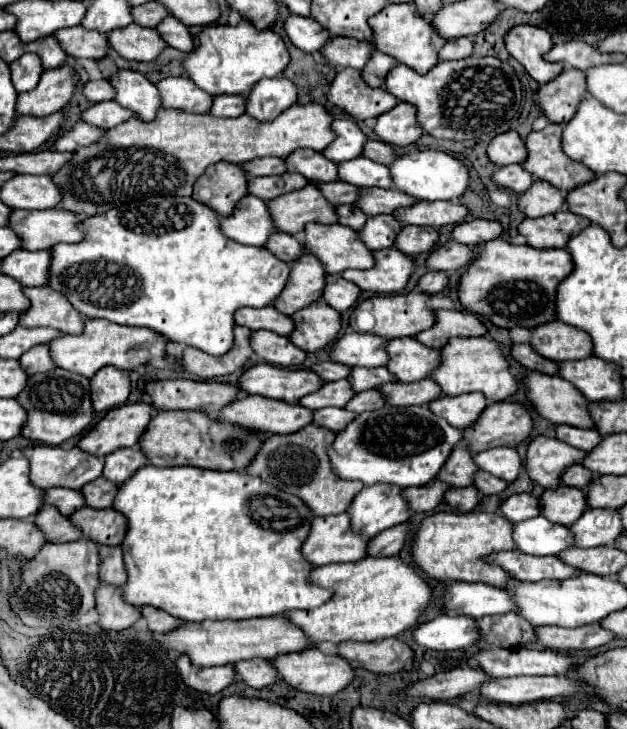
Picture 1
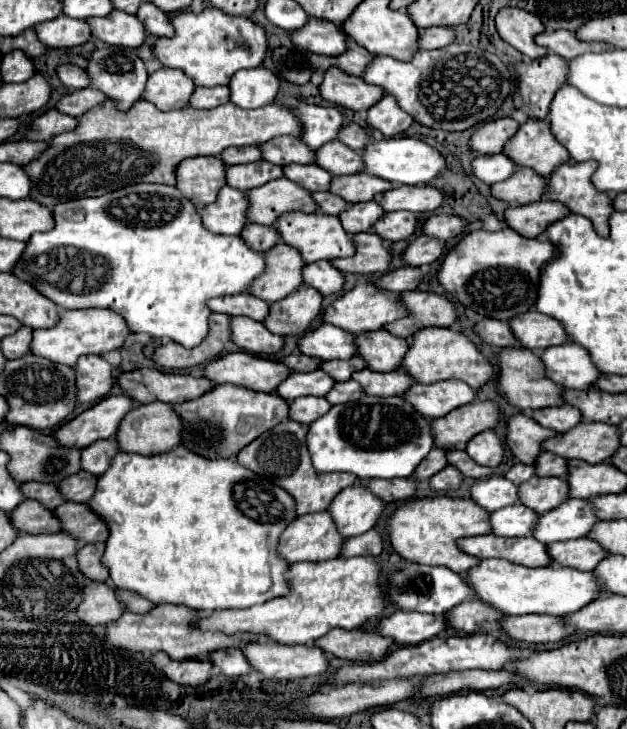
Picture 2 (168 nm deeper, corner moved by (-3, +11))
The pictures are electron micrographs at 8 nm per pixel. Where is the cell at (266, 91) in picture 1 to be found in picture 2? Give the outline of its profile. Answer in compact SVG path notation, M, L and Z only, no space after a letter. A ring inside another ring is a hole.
M266 68L240 70L232 76L230 102L240 108L260 108L270 104L278 96L280 80Z

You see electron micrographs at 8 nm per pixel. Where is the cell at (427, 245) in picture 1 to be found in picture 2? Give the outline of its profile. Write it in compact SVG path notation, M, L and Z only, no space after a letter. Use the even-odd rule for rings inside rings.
M392 212L384 214L372 228L374 234L378 234L384 240L396 242L396 240L406 240L414 234L416 230L416 214L412 212Z

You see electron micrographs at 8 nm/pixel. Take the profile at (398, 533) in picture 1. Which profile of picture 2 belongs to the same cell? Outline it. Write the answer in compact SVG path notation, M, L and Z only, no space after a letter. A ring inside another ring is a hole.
M368 530L362 536L354 536L354 538L346 538L346 542L342 544L340 556L344 558L352 558L352 556L364 556L364 558L372 558L378 556L382 552L382 538L376 530Z

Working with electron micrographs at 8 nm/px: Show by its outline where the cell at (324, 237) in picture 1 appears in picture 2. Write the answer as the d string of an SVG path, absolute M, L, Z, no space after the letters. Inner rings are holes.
M286 212L276 220L276 230L280 232L280 238L284 244L294 246L306 262L318 262L318 260L334 260L342 256L352 256L354 244L350 240L350 234L344 232L340 226L340 220L336 216L328 216L322 212L304 214L304 212Z

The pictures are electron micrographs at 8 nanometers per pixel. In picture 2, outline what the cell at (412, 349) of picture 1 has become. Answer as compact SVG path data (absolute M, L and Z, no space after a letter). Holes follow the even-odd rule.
M382 328L376 332L364 332L354 340L356 340L356 356L364 358L366 366L372 372L396 370L408 350L408 342L404 338L392 336Z

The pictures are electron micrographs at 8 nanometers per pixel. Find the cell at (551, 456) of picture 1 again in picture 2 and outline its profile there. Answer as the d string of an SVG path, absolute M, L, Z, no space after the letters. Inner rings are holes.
M516 414L506 420L506 446L514 458L524 464L532 464L532 460L536 460L542 450L540 444L550 436L556 436L556 432L536 424L530 416Z

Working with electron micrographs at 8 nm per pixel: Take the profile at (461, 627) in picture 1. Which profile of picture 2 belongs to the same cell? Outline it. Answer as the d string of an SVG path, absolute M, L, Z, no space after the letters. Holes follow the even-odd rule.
M394 612L384 616L376 624L376 632L380 636L392 638L398 644L420 644L424 640L434 638L438 632L446 630L446 616L420 614L420 612Z

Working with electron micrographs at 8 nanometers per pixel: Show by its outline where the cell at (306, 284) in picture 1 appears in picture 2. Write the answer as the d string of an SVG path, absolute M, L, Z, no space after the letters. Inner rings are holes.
M280 242L276 248L272 248L272 252L264 252L264 260L264 276L252 280L252 284L246 288L248 294L266 302L276 302L302 286L304 260L296 248Z

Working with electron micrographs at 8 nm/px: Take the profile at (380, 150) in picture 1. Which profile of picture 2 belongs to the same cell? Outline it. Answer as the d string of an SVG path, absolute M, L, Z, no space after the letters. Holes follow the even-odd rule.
M348 122L346 128L340 128L340 130L342 130L342 132L340 132L338 140L344 142L348 148L360 150L360 148L364 148L364 146L368 144L368 134L366 134L366 130L362 130L358 124Z

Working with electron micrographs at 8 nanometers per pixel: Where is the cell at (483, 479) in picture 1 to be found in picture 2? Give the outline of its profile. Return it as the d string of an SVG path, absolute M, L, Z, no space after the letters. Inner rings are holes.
M448 450L446 460L448 460L448 464L456 466L468 478L478 480L478 478L484 478L484 476L492 476L492 468L476 464L464 450Z

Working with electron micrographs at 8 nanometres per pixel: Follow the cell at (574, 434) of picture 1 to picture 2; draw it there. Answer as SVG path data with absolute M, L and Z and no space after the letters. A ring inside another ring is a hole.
M562 404L562 406L548 406L548 408L540 408L540 410L532 410L530 416L544 428L550 428L554 432L568 432L570 428L574 428L582 416L580 412L576 412L576 408Z

